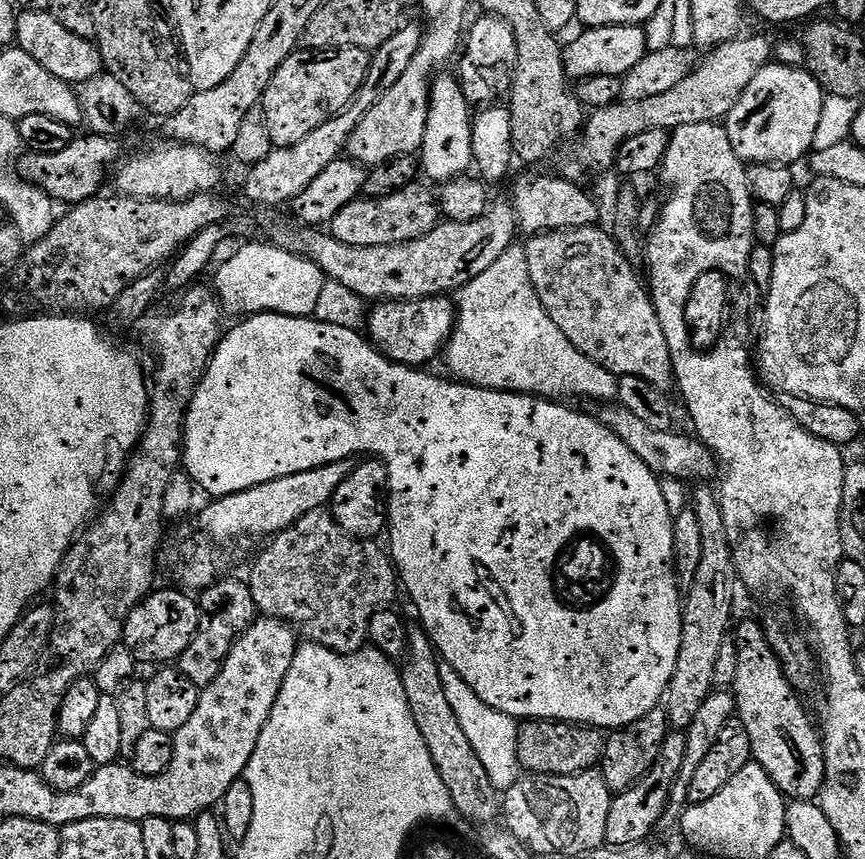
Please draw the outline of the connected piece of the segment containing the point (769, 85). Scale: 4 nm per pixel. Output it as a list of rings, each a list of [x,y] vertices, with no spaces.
[[[769,62],[758,74],[754,74],[754,82],[746,86],[742,98],[734,106],[734,110],[726,117],[726,127],[730,146],[734,146],[734,154],[743,160],[745,165],[758,164],[787,164],[795,165],[795,160],[800,160],[813,151],[814,136],[818,134],[818,124],[822,119],[822,108],[826,93],[813,78],[812,73],[803,67],[791,68],[785,64]]]

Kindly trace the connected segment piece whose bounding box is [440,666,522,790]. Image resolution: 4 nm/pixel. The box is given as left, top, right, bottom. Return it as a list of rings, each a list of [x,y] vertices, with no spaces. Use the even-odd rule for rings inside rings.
[[[447,666],[441,667],[440,677],[446,686],[446,698],[450,698],[450,706],[454,706],[454,714],[458,714],[458,722],[462,722],[462,730],[466,738],[470,738],[470,746],[474,746],[474,754],[486,766],[486,774],[490,774],[490,782],[494,782],[497,790],[513,788],[522,779],[520,754],[518,752],[518,736],[520,724],[516,717],[494,710],[471,688],[466,681]]]

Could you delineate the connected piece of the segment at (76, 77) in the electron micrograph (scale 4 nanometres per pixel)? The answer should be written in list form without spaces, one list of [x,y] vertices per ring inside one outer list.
[[[21,11],[16,18],[15,43],[34,62],[38,62],[56,80],[73,86],[84,84],[88,79],[101,75],[104,60],[100,57],[99,47],[91,39],[71,32],[58,17],[47,12]]]

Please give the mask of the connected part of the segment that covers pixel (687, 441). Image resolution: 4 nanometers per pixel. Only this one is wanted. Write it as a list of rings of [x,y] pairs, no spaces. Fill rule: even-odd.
[[[612,402],[605,403],[601,408],[604,409],[598,412],[600,423],[605,424],[619,440],[626,442],[626,446],[630,446],[632,453],[653,472],[657,474],[665,472],[676,480],[700,480],[696,482],[708,482],[715,472],[717,475],[718,461],[700,439],[693,438],[691,435],[690,437],[679,436],[679,431],[676,430],[671,432],[654,430],[654,426],[642,422],[638,414],[630,414],[630,410]]]

